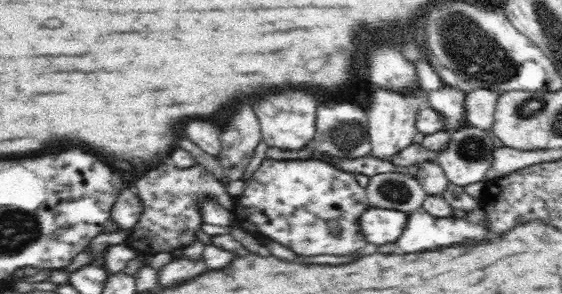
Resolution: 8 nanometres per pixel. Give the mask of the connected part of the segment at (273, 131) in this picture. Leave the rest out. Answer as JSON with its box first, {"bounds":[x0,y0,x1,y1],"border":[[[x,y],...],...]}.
{"bounds":[252,91,320,151],"border":[[[284,91],[278,95],[268,95],[252,105],[254,113],[260,121],[262,141],[268,147],[276,147],[284,151],[298,151],[309,141],[312,141],[315,134],[315,109],[320,103],[310,93],[304,91]]]}

